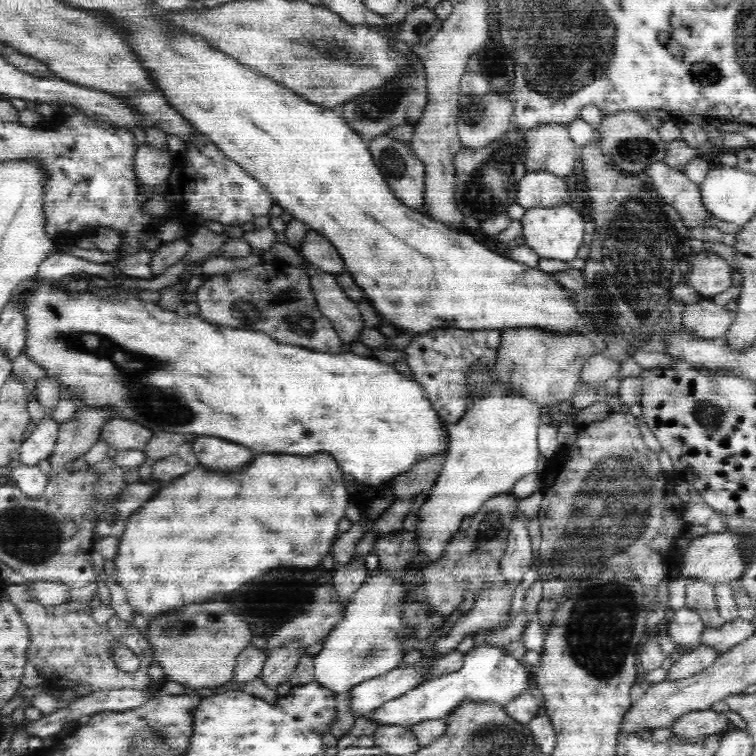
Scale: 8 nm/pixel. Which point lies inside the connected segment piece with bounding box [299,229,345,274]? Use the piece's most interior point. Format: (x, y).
(315, 248)

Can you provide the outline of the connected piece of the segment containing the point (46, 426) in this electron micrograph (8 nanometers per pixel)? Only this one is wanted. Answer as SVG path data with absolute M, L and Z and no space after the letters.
M47 414L44 419L32 427L28 438L23 441L19 449L20 464L37 466L42 460L48 459L57 441L59 426L59 422Z

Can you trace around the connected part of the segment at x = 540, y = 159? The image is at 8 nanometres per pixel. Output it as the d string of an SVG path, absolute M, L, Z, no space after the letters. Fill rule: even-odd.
M540 124L525 134L526 172L545 171L562 178L573 174L578 150L568 124Z

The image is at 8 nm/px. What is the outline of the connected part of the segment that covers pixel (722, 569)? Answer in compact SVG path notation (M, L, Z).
M737 532L706 533L700 537L692 538L690 548L687 548L686 558L682 572L684 576L696 576L698 580L710 582L710 584L728 583L728 580L740 579L744 574L745 564L741 556L741 548L745 542L737 536Z

